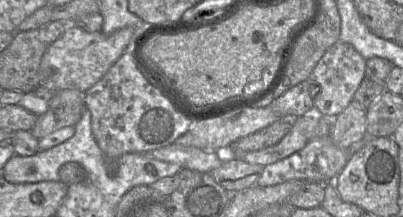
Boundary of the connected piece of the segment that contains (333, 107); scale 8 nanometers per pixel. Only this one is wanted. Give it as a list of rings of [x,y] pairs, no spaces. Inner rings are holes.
[[[341,41],[335,42],[321,57],[310,75],[320,85],[319,93],[313,98],[314,112],[325,117],[336,117],[353,100],[354,94],[365,78],[366,59],[350,44]]]

